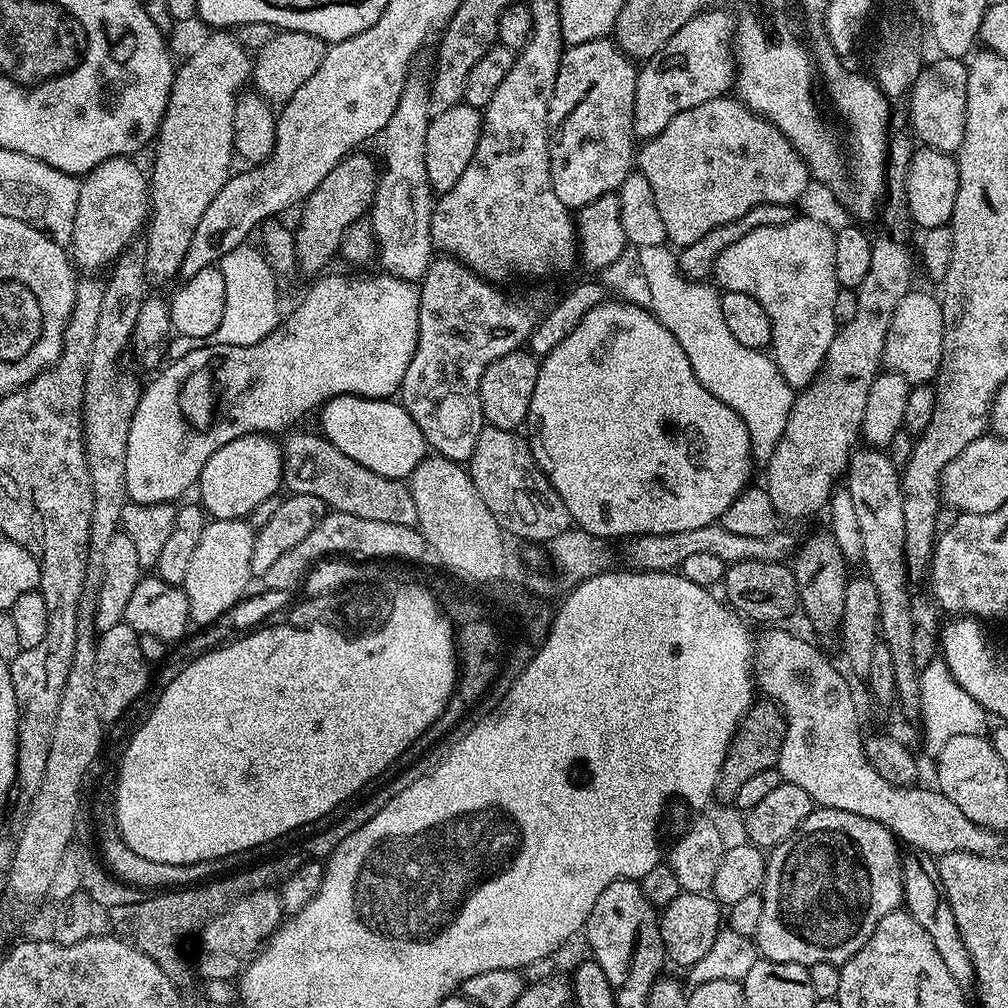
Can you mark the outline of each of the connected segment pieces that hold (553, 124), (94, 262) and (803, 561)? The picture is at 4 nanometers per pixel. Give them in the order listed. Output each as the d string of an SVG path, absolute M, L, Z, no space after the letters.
M603 38L565 47L548 107L550 178L558 202L570 210L590 206L598 198L619 193L622 182L634 168L634 90L637 65L611 39Z
M111 156L106 162L94 166L80 180L78 194L78 214L74 214L74 234L70 243L70 256L77 265L84 268L107 269L116 261L125 248L132 243L136 232L145 227L150 215L150 180L135 159L126 156Z
M828 530L810 537L805 544L803 541L797 547L794 559L796 559L796 564L791 565L791 570L796 575L796 585L800 595L799 607L802 612L804 608L813 630L818 635L835 637L840 630L842 606L846 602L846 586L850 579L849 561L845 560L838 542Z

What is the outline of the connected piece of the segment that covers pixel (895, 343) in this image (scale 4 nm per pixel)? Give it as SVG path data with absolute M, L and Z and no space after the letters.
M908 291L906 298L898 302L898 310L894 310L894 318L886 334L883 359L887 371L898 373L912 386L935 381L936 373L940 371L944 341L944 323L939 299L928 292L916 291Z

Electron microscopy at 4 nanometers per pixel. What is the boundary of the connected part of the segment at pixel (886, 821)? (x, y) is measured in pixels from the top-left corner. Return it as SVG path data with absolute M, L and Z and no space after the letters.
M780 626L769 628L772 628L769 632L761 636L759 633L754 644L754 684L759 691L760 688L764 691L761 693L767 699L780 705L780 711L788 719L778 765L783 783L802 786L813 805L862 814L862 818L870 818L890 829L901 845L917 852L929 852L933 858L948 852L969 852L979 856L996 856L999 853L1001 833L970 822L970 818L966 818L966 814L962 814L962 810L958 810L958 806L954 806L954 802L935 787L920 788L886 782L886 778L870 766L870 758L866 758L860 716L856 713L852 688L844 681L845 673L840 673L810 641L792 632L783 632Z

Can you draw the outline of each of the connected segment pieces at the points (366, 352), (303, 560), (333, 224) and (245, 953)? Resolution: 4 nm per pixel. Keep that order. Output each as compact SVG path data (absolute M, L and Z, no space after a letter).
M387 274L364 276L361 280L328 275L321 275L315 281L317 284L305 294L304 301L285 320L283 317L276 329L262 338L262 342L250 346L208 342L205 348L193 347L181 355L185 355L181 360L165 363L155 373L157 376L143 385L130 422L130 438L126 438L126 490L131 503L179 501L179 496L199 481L202 466L206 466L206 462L210 462L212 455L226 446L226 442L234 442L234 438L243 436L277 434L283 428L291 429L296 426L291 424L298 423L307 412L315 413L336 396L386 400L399 393L410 358L414 358L420 333L419 287L411 280Z
M329 511L294 546L286 550L282 558L276 559L274 566L266 570L262 584L270 591L288 591L299 589L307 575L325 558L363 558L368 562L420 562L426 553L426 541L419 527L398 526L398 522L373 522L371 518L354 518L354 514L342 514Z
M357 150L351 156L347 156L310 194L302 205L304 213L300 216L300 225L295 225L297 269L306 275L315 277L323 273L324 268L332 259L337 259L340 243L346 234L346 230L357 220L365 219L369 215L372 199L376 197L376 185L378 183L378 164L364 153Z
M263 888L235 900L226 912L219 912L198 933L200 953L194 959L195 967L205 981L226 979L235 981L249 960L260 951L265 940L280 927L286 913L280 905L279 891Z

